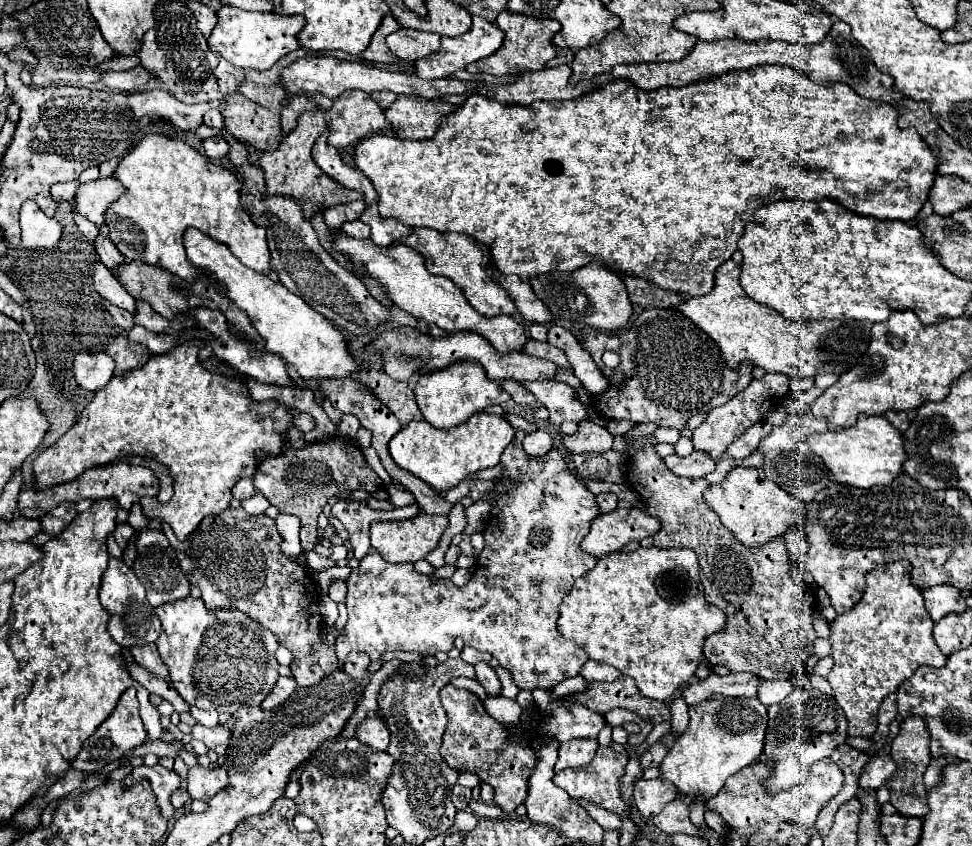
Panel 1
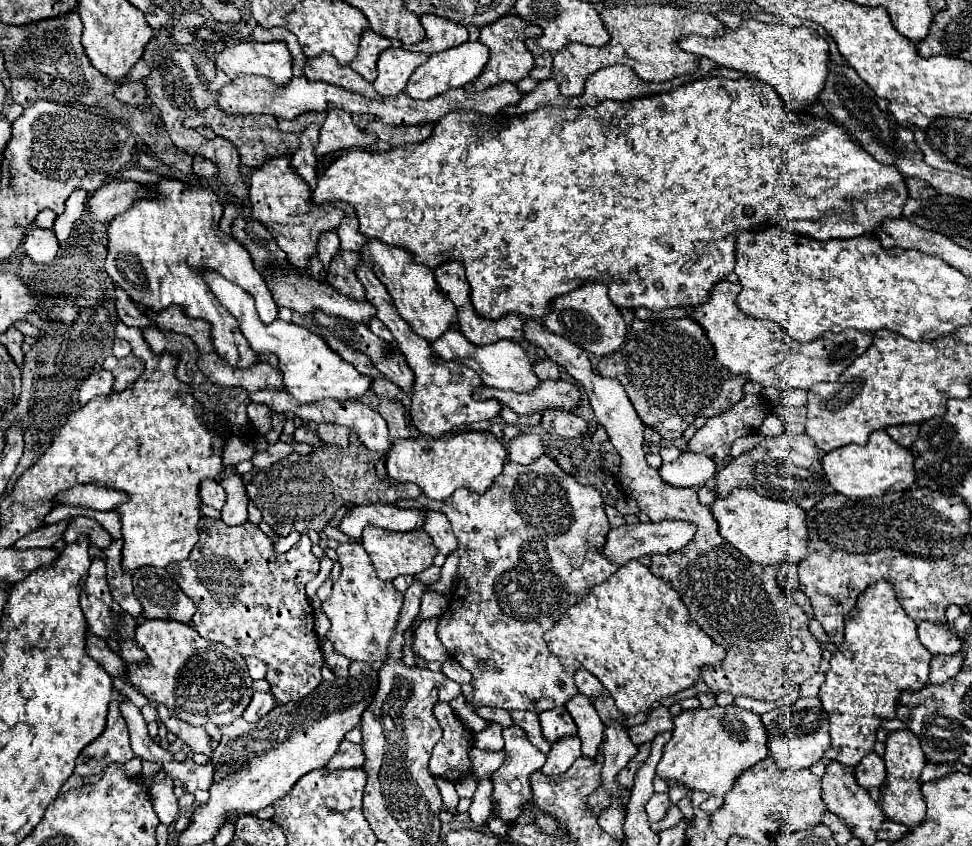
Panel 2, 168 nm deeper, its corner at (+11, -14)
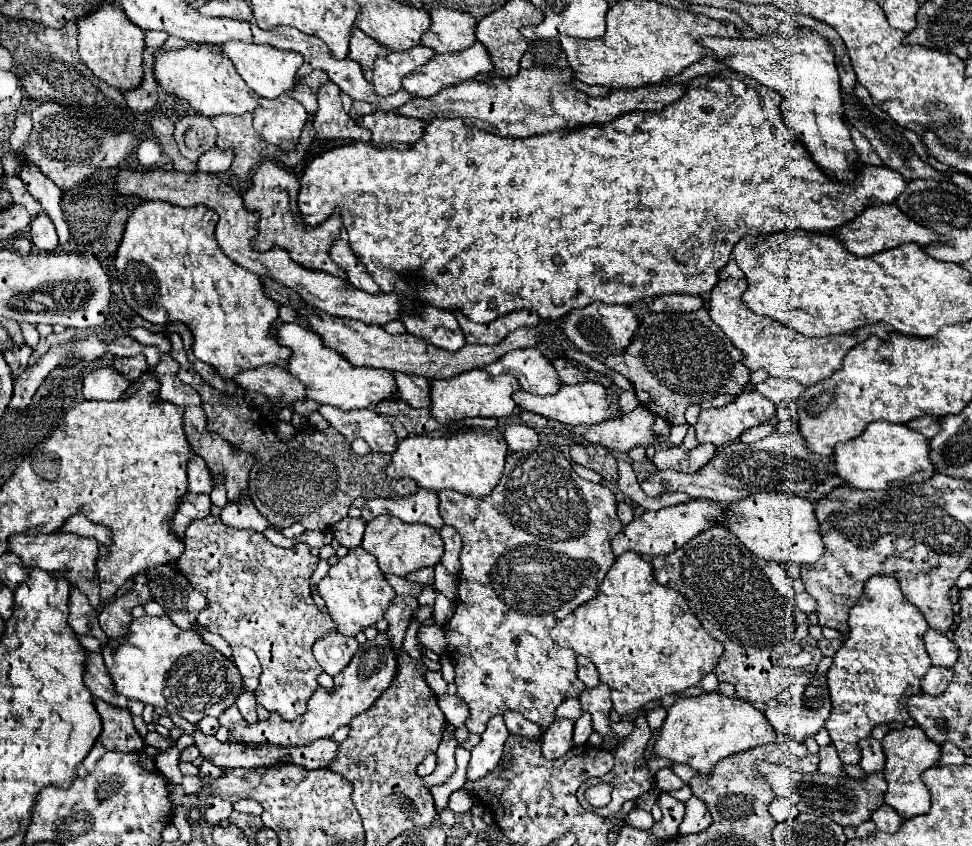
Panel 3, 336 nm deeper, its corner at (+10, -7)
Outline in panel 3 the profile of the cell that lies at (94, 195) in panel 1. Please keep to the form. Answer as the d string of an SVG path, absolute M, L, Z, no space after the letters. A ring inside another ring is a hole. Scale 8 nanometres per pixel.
M121 168L117 178L115 178L115 188L123 194L123 196L135 196L141 200L163 200L163 202L171 202L175 206L197 206L197 204L205 204L209 208L213 208L219 214L219 222L217 222L217 232L215 238L219 242L219 246L227 252L227 256L239 264L241 268L257 274L257 276L265 276L271 278L283 286L289 286L291 290L295 290L307 304L311 304L317 310L323 310L331 316L339 316L339 318L349 318L349 320L359 320L365 324L385 324L389 320L397 320L399 318L399 310L401 310L401 302L397 298L397 294L367 294L363 290L357 290L353 284L349 284L347 280L333 276L329 272L317 272L311 268L305 268L293 260L289 260L289 254L277 246L273 246L267 252L259 252L253 248L253 240L257 236L257 212L249 212L243 206L241 196L225 182L221 182L215 174L205 174L205 172L195 172L195 174L183 174L183 172L167 172L167 170L129 170L129 168Z

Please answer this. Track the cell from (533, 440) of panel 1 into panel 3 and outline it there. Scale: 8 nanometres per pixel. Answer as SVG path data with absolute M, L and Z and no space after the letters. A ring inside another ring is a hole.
M509 424L505 428L505 440L509 450L513 452L521 452L521 450L533 450L539 446L539 436L533 428L525 426L525 424Z

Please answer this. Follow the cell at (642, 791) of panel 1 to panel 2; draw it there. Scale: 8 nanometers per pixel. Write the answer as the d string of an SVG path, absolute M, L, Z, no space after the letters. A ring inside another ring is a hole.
M654 793L652 799L646 805L646 813L648 813L648 821L660 821L666 817L670 809L670 799L666 793Z

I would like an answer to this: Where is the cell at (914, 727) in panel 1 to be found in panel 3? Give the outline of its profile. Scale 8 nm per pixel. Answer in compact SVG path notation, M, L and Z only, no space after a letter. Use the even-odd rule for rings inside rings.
M905 726L901 730L889 730L885 734L885 738L881 740L881 744L883 744L885 758L887 758L887 764L883 770L885 782L887 782L887 792L883 796L885 804L895 808L895 812L903 820L929 812L929 798L931 796L929 796L929 788L921 780L921 774L927 768L931 768L933 764L937 764L937 760L941 756L939 746L935 742L931 742L919 726L913 726L913 728Z

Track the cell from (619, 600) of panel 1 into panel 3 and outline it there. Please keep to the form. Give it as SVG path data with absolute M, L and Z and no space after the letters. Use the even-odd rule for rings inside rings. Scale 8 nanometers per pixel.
M637 552L621 554L607 572L605 580L599 584L597 594L573 610L569 616L565 616L551 630L551 638L559 646L575 650L597 666L601 682L611 688L613 708L621 716L635 714L643 704L651 700L681 692L689 686L699 686L701 678L713 672L723 654L723 644L703 630L697 616L689 610L687 600L673 588L659 584L653 578L651 564L643 562Z

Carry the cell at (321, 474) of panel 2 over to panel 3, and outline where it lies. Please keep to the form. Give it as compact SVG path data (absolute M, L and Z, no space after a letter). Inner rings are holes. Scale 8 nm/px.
M171 332L167 338L171 342L169 354L181 366L181 382L189 384L201 396L203 412L207 416L207 430L255 456L257 462L249 472L249 496L261 516L275 528L287 528L299 522L307 530L329 530L335 522L347 516L347 510L355 498L369 500L377 496L387 498L417 492L419 486L415 480L395 480L385 474L389 454L369 452L367 456L357 456L351 450L351 442L331 426L325 432L303 428L291 440L281 440L271 428L269 420L255 406L245 402L243 388L237 388L231 396L215 390L193 370L183 350L181 336L177 332Z

